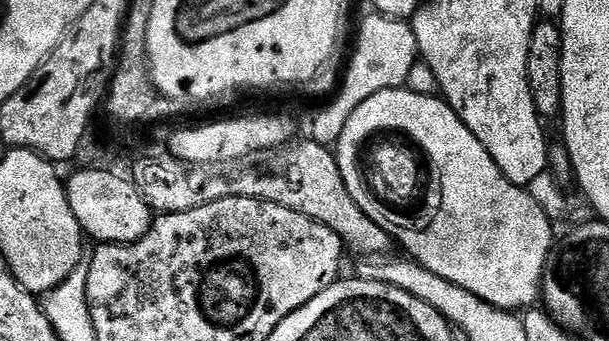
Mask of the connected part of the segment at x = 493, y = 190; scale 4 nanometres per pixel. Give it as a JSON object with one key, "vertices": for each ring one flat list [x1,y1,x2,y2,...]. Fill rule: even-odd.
{"vertices":[[403,87,401,89,380,91,376,95,372,95,372,99,364,99,364,103,360,103,360,107,356,107,356,111,352,111,352,115,348,115,348,123,344,123,344,131,340,131,336,156,342,178,348,187,348,195,352,195,352,199,356,199,360,211,364,211,364,215,368,215,377,225,384,227,384,231,388,231,397,244,399,241,407,249,403,250,413,260,420,262,424,267,428,267,428,271,440,275,440,279,448,279,448,283,456,283,456,287,464,287,464,291,472,291,472,295,484,299,489,305,495,305,498,309,526,311,535,304,534,300,536,302,539,300,542,292,542,276,546,273,546,264,550,260,551,252,556,244,554,229,550,226,552,224,551,218,534,202,523,186,514,185,502,174,500,167,484,147,484,143,480,143,480,139,476,139,476,135,472,135,470,128,458,117,458,112,451,105,446,104,441,96,416,95,412,90],[382,125,399,125,402,129,410,129,410,133,414,133,416,139,422,140,426,144,426,149,430,149,432,163,436,163,436,172,440,175,440,183,433,185,434,197,430,197,430,209,426,209,426,213,422,213,422,217,394,217,394,213,390,213,390,209,382,209,382,205,378,205,378,201,374,201,374,197,370,197,370,193,366,193,366,189,362,189,362,177,358,177,358,161,354,161,354,157,358,157,358,145,362,145,362,137,366,137,366,133,372,132,373,129,382,129]]}

